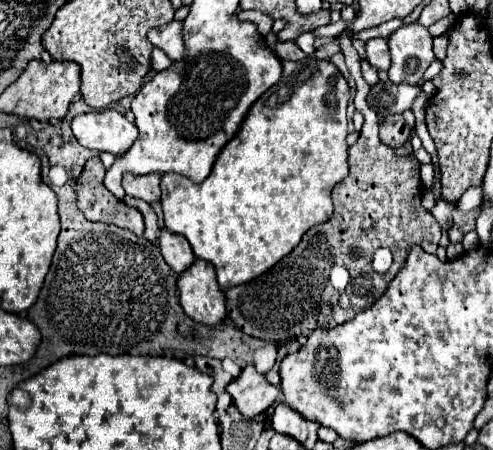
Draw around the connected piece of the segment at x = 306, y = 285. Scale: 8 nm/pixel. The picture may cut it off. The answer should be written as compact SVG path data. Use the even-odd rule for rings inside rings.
M343 30L339 36L339 46L357 84L355 108L365 118L359 140L349 148L351 170L349 176L333 188L331 196L335 212L327 222L309 228L295 250L279 260L269 272L225 292L229 318L239 330L253 338L287 342L295 340L299 334L309 336L317 328L329 330L351 320L357 312L367 310L387 290L389 282L405 266L413 246L421 246L423 242L439 244L441 238L439 222L421 206L415 162L407 156L397 156L393 148L383 144L379 138L377 114L367 104L371 86L361 76L361 58L349 36L351 32ZM383 246L393 252L393 266L389 272L377 274L371 266L373 254ZM333 264L345 266L351 274L351 282L345 288L351 308L343 308L339 304L339 290L335 290L329 282L329 270Z

